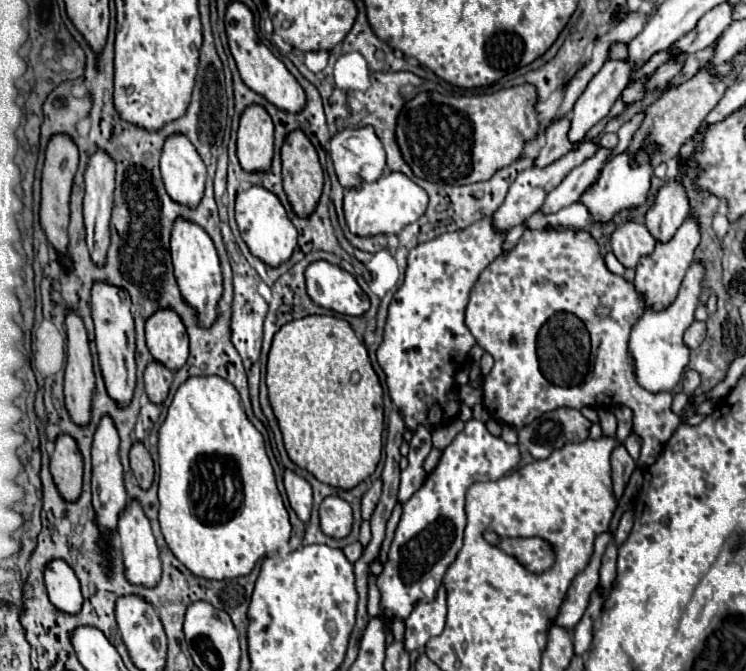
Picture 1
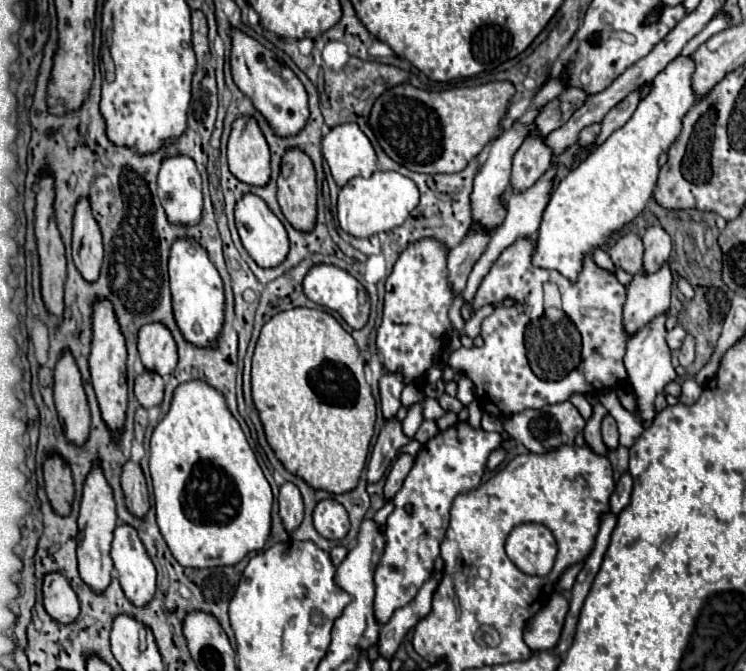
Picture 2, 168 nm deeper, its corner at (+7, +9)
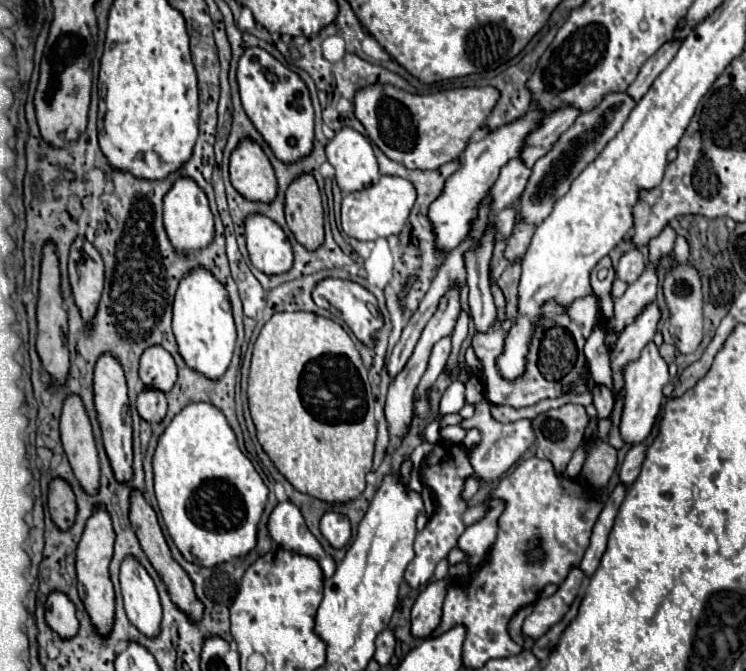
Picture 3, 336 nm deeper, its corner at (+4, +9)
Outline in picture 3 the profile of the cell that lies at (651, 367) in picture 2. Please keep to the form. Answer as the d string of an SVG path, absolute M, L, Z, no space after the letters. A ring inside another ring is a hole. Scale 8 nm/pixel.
M648 342L646 348L642 350L638 360L632 360L626 364L624 368L624 412L622 412L622 422L620 422L620 434L624 438L624 442L628 444L640 444L648 438L648 434L652 432L654 424L656 424L656 416L660 414L662 402L664 402L664 394L662 388L670 382L670 374L668 374L668 364L666 360L660 356L658 346L654 342Z

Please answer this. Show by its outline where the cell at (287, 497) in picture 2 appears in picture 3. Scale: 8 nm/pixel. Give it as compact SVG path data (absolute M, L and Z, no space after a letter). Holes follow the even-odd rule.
M290 500L280 502L274 512L270 514L268 520L268 530L270 536L276 544L280 544L282 548L306 554L306 556L314 556L324 572L326 578L330 578L336 570L336 560L326 554L320 546L310 544L310 532L304 524L304 516L300 512L300 508L296 504L292 504Z

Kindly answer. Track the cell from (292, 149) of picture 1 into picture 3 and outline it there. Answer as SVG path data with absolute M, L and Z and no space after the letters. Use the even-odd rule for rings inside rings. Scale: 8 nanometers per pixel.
M302 174L288 186L284 210L296 240L306 248L318 248L324 240L324 226L320 190L312 174Z

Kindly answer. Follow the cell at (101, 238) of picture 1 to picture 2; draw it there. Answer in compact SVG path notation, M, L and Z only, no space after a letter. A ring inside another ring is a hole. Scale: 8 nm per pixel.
M79 200L73 218L73 262L87 282L95 282L103 262L101 230L91 214L89 200Z

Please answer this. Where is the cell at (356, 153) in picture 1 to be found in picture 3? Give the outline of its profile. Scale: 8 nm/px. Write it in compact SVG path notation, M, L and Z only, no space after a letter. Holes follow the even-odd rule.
M342 128L326 144L328 162L336 170L336 182L342 192L356 192L380 178L378 162L370 140L354 128Z

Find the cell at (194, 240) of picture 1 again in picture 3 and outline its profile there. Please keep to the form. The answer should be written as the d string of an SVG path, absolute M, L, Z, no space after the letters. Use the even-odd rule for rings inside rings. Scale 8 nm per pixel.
M198 266L180 280L174 298L172 330L182 358L192 370L212 380L220 378L226 372L236 344L232 306L226 288L216 280L216 276L208 268Z

